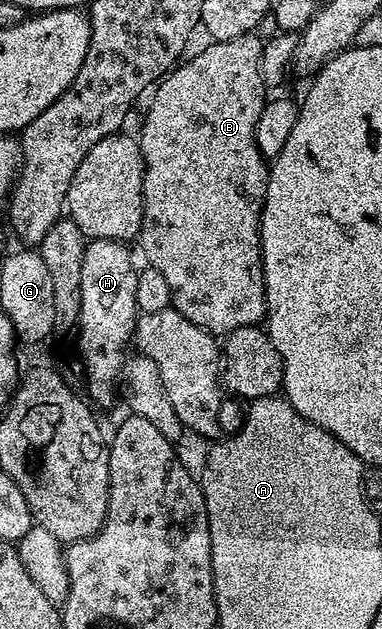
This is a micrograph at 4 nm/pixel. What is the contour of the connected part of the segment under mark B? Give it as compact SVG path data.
M249 34L242 38L208 42L197 56L189 55L183 62L177 63L176 67L155 85L151 93L152 105L144 116L144 125L141 126L140 132L138 131L140 153L144 159L144 213L138 245L140 244L145 258L148 259L145 260L147 267L158 270L158 274L166 277L166 283L170 285L172 307L190 322L194 322L194 326L205 328L217 338L223 338L242 326L259 325L268 311L264 289L264 259L260 245L260 215L264 209L270 164L258 150L254 138L254 126L258 122L258 114L262 114L266 99L266 89L260 73L264 40L258 37L259 35Z

